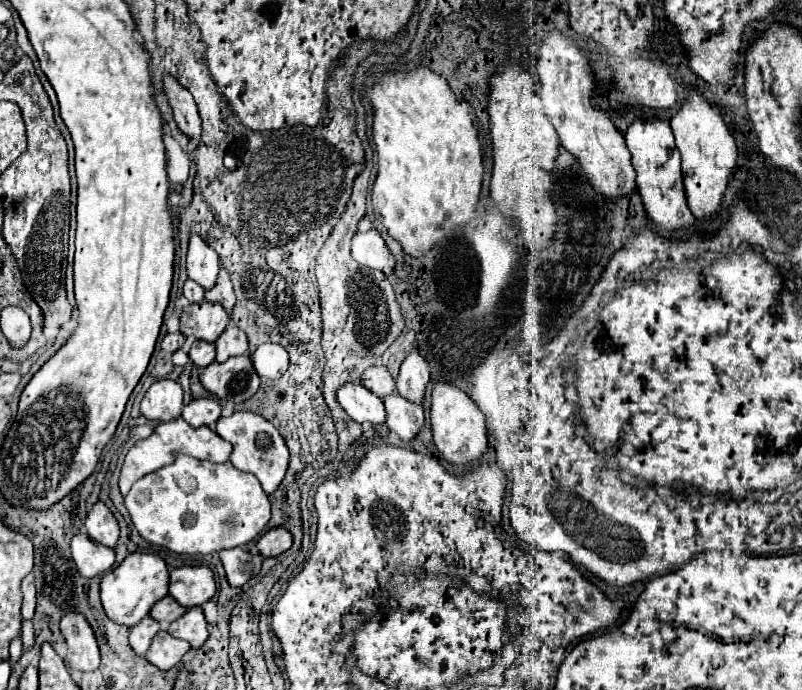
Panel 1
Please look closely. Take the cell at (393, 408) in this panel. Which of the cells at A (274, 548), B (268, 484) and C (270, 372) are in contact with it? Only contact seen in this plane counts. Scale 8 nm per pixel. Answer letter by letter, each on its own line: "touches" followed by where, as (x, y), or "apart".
A: apart
B: apart
C: apart

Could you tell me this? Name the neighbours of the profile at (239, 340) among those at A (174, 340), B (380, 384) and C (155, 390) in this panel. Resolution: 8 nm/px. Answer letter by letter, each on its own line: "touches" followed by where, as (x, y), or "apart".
A: apart
B: apart
C: apart

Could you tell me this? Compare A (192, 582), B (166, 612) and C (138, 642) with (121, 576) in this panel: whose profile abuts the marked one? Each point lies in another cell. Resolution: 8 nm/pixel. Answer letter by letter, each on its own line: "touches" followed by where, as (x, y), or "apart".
A: touches (168, 581)
B: touches (157, 602)
C: touches (139, 622)

